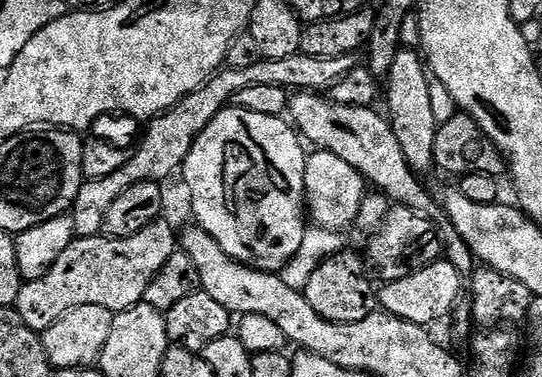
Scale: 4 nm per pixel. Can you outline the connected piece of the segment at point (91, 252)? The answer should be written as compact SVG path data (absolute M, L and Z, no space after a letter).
M166 219L154 221L148 227L144 227L144 231L124 239L111 239L101 235L77 238L68 247L68 251L64 251L64 255L60 255L60 259L52 263L48 275L23 284L16 306L20 319L24 319L29 329L41 335L48 327L52 327L52 323L56 323L56 319L60 319L60 315L76 307L91 305L104 307L112 314L123 313L133 305L143 304L148 283L156 279L156 271L160 271L160 267L168 263L168 259L174 252L176 252L176 229L174 233L173 227L166 222Z

